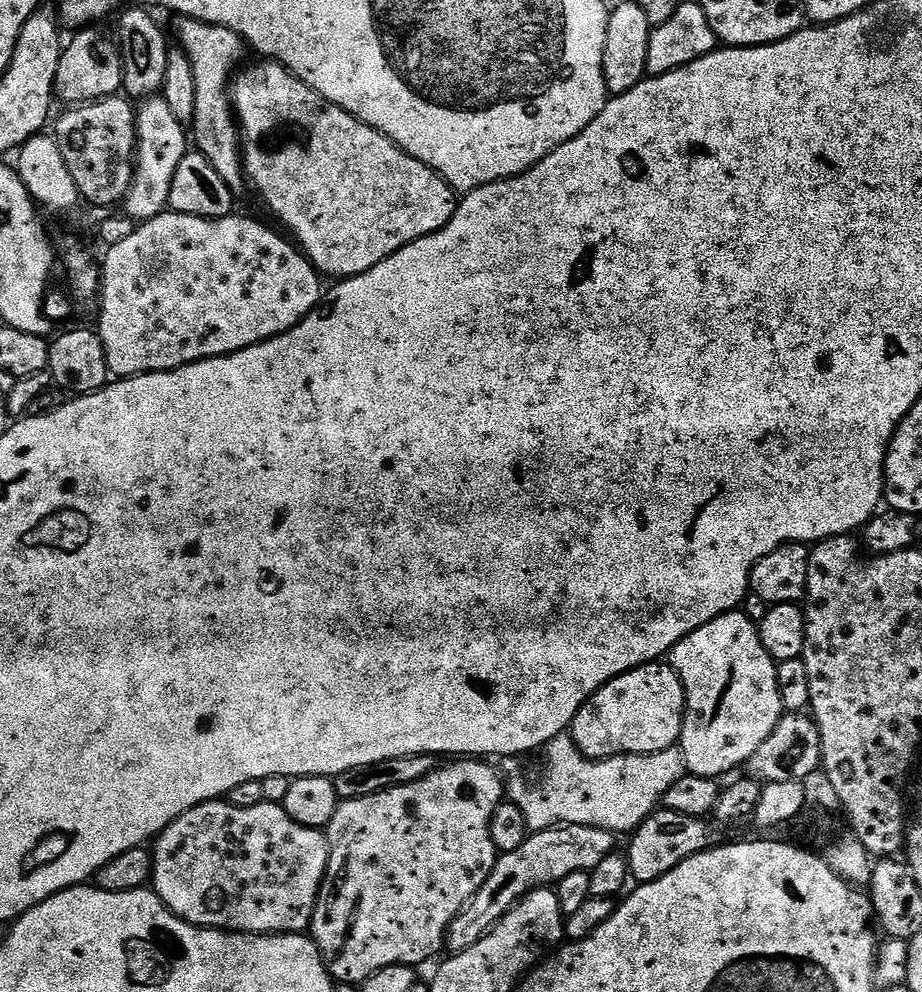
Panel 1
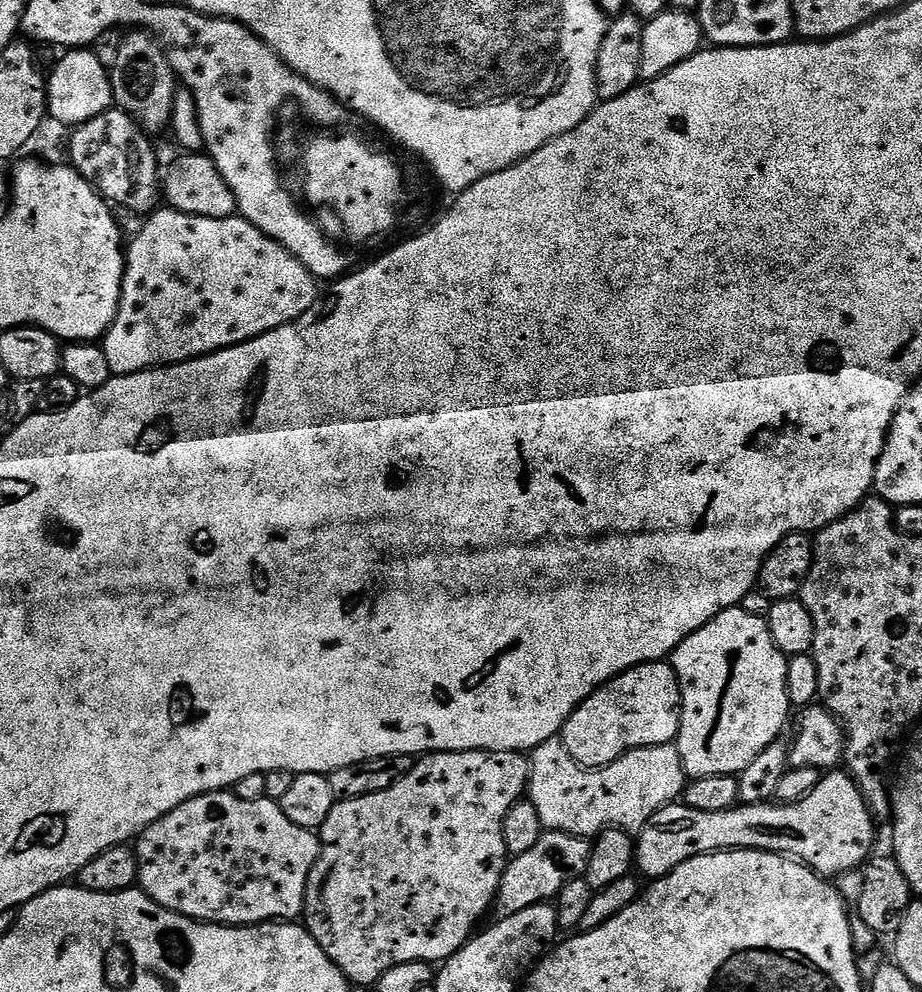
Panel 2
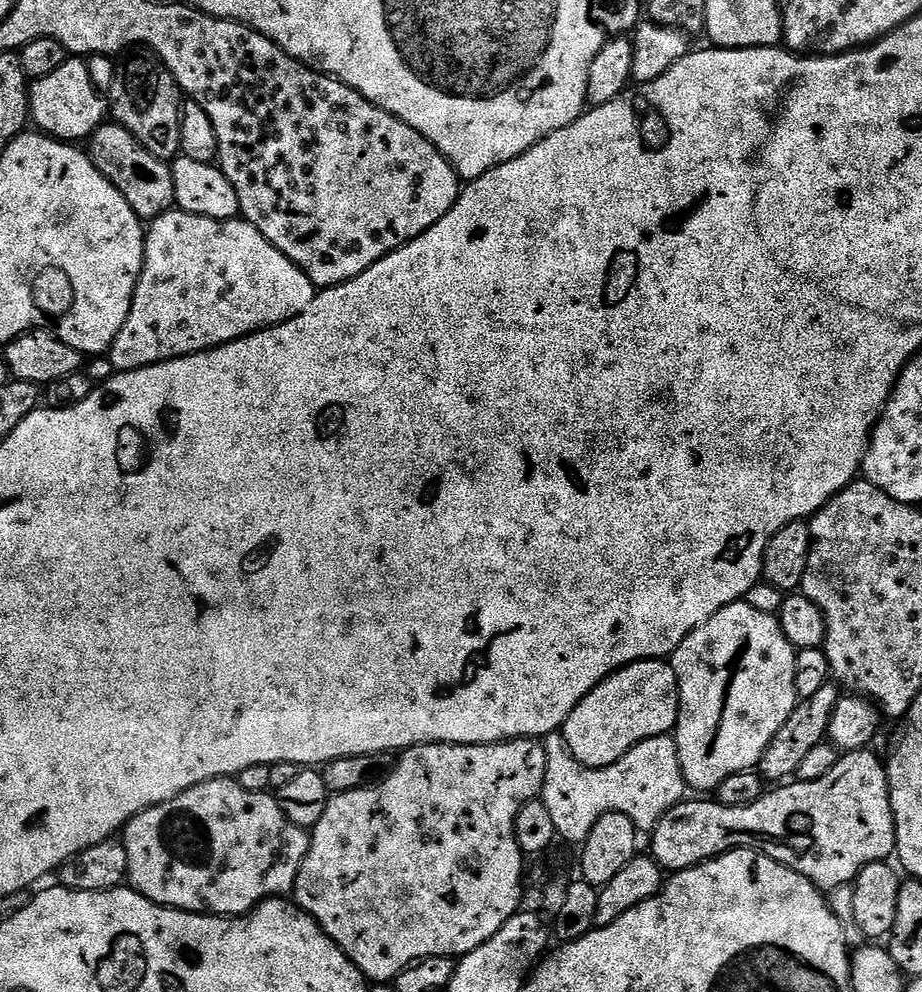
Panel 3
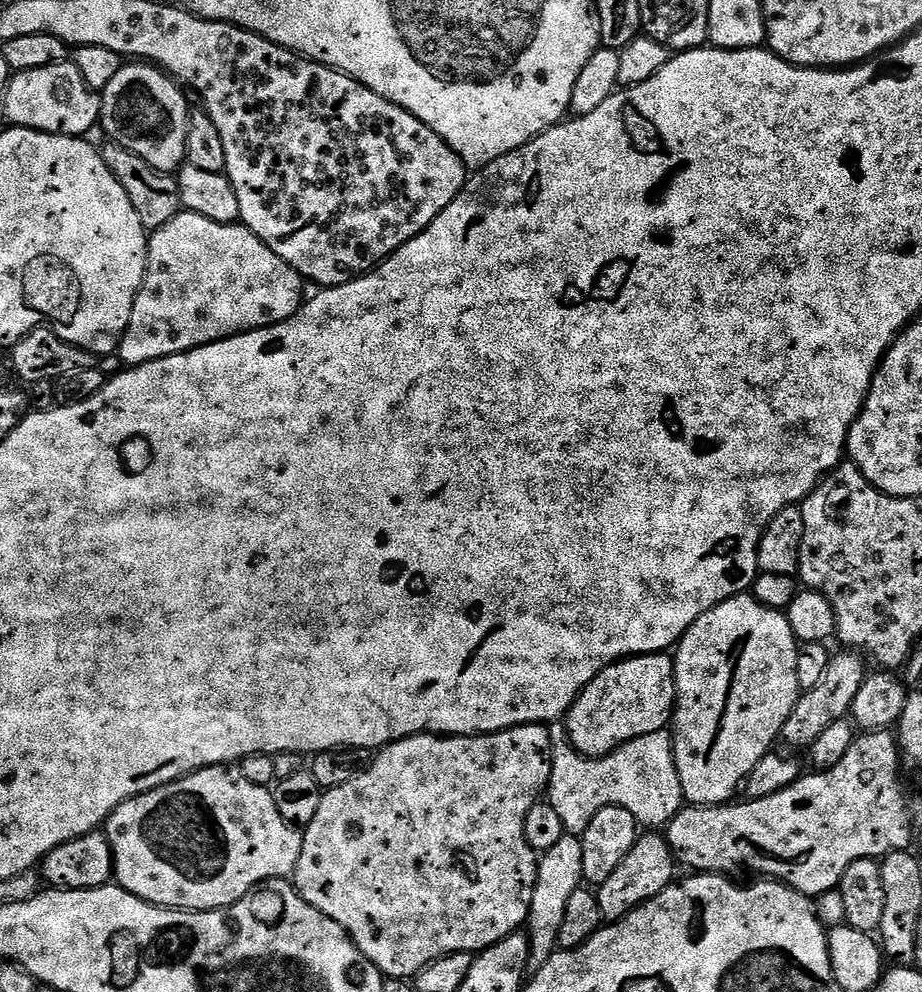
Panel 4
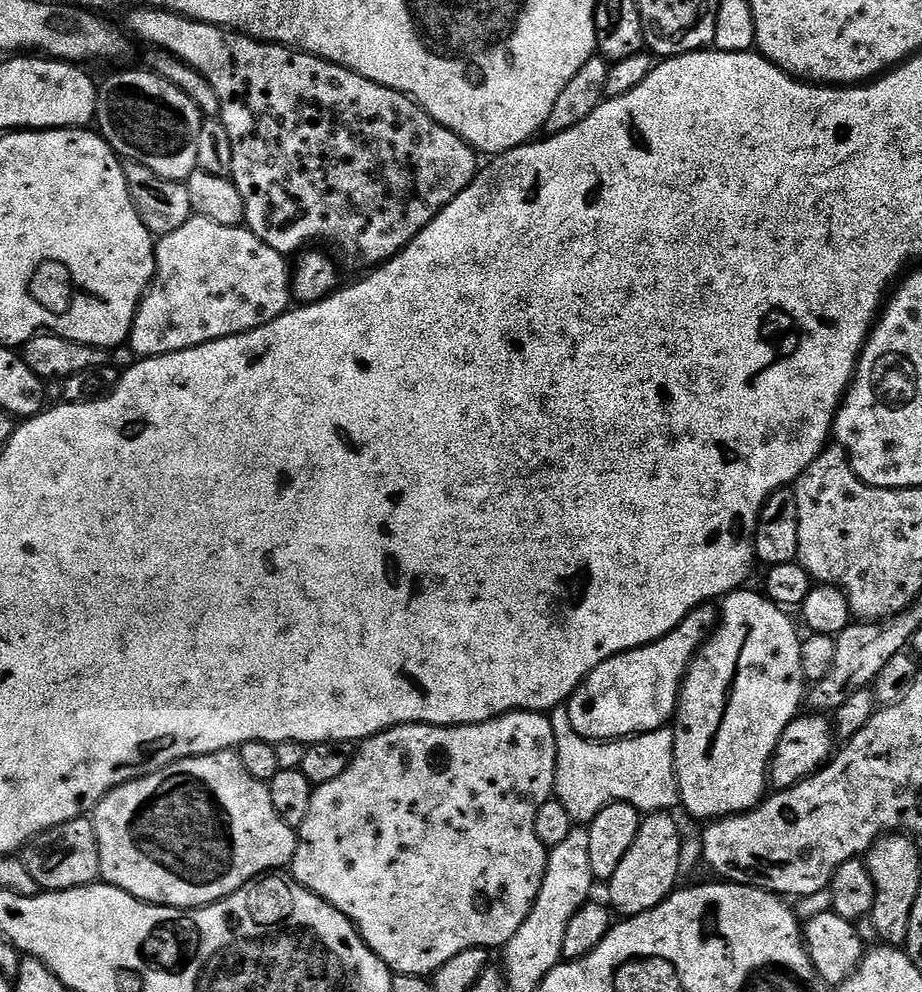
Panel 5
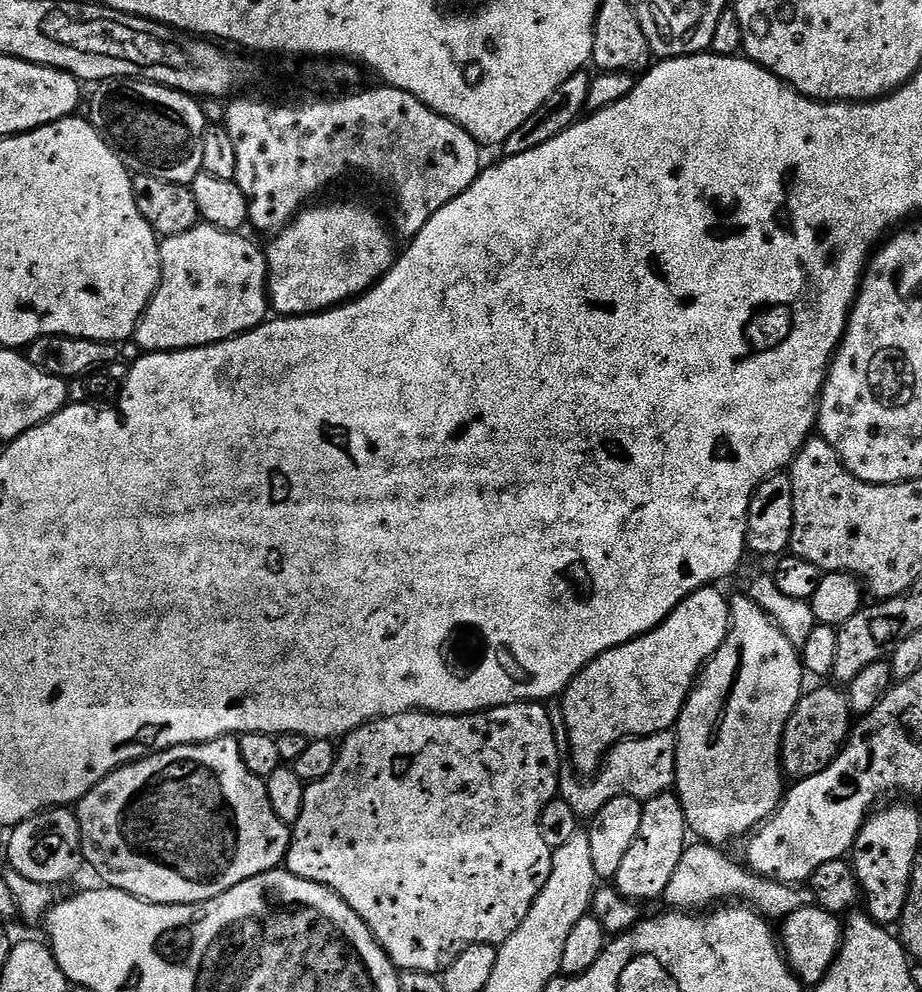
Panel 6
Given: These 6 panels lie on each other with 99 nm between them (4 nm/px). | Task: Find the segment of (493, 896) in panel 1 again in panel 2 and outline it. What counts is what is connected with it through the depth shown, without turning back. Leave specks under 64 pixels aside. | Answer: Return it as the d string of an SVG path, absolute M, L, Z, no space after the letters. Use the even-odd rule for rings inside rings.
M545 831L542 838L526 854L513 856L502 874L496 904L504 916L513 916L535 904L551 901L570 882L587 877L588 863L592 853L591 839L566 834L565 832Z

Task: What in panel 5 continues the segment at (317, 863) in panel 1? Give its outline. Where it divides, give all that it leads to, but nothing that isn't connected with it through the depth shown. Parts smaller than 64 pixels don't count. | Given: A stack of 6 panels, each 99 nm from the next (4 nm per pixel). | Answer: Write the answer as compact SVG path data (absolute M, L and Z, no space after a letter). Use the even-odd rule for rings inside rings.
M235 751L215 752L214 754L206 754L205 756L191 756L185 760L175 760L170 766L166 766L162 770L158 770L154 774L146 774L137 780L126 782L122 786L118 786L114 790L110 790L103 798L97 802L95 808L90 813L90 819L94 826L94 838L98 838L98 858L100 859L100 875L99 879L106 884L112 884L115 888L120 888L126 894L130 894L135 900L142 900L145 904L163 904L166 908L204 908L208 904L217 904L219 900L224 900L230 894L237 892L243 884L249 884L251 880L255 880L265 874L275 873L277 870L284 870L289 867L296 853L296 841L298 839L297 829L286 826L286 822L282 822L282 818L278 818L278 810L274 810L274 802L270 802L270 790L266 784L258 782L258 778L253 778L246 770L246 766L242 766L242 758Z

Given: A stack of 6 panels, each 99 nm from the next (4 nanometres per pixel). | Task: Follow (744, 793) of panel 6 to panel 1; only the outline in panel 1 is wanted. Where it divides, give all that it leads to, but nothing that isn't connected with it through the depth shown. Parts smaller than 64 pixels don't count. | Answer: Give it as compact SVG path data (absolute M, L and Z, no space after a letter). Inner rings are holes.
M740 610L722 614L718 618L706 622L706 626L694 630L686 638L679 640L672 647L670 663L684 687L684 725L680 731L678 747L680 751L684 753L685 769L693 776L721 778L720 776L726 775L727 772L734 771L739 764L740 767L747 765L750 754L754 754L754 750L758 750L758 746L762 746L762 742L766 742L766 738L770 738L774 726L778 726L781 716L785 715L785 710L782 706L782 694L778 694L777 661L773 660L770 654L766 654L766 650L762 646L759 627L757 627L755 623L752 623L750 618L744 616L744 613Z

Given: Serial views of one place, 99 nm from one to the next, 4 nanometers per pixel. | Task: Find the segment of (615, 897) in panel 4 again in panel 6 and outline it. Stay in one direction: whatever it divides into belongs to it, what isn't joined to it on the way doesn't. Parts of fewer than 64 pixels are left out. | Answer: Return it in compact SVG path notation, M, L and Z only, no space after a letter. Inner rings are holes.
M671 791L643 801L643 806L642 826L638 826L638 838L634 838L634 846L626 850L626 858L622 858L622 866L618 866L614 887L628 900L659 901L666 886L670 886L670 878L674 878L674 869L678 862L682 862L682 854L686 850L684 839L689 839L690 829L680 797Z

